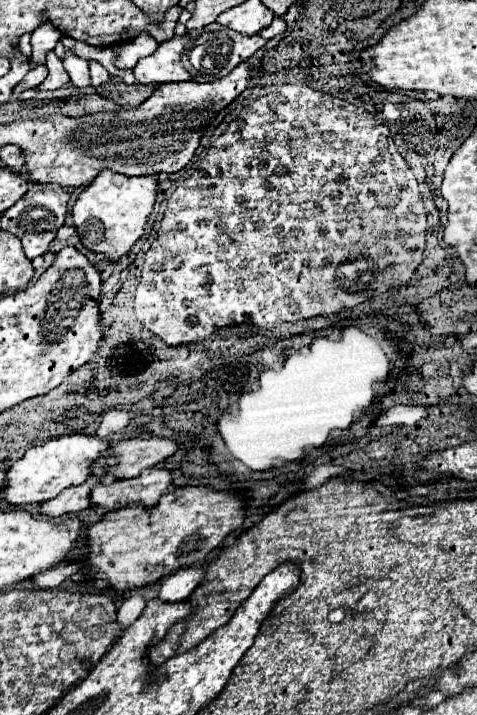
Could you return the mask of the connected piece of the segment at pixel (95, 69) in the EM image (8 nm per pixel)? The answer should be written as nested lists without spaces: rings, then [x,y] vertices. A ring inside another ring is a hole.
[[[95,60],[89,62],[89,72],[91,72],[91,84],[93,84],[95,88],[109,80],[109,72],[107,72],[99,62],[95,62]]]

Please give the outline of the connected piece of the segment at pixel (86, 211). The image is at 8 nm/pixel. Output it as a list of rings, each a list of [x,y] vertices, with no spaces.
[[[111,170],[99,172],[95,180],[79,194],[71,210],[83,246],[87,246],[93,252],[105,254],[105,258],[111,262],[119,260],[141,238],[143,226],[151,214],[155,198],[157,198],[157,176],[153,174],[125,176],[115,174]]]

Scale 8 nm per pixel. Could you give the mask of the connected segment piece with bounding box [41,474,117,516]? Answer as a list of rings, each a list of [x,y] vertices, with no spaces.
[[[103,474],[101,478],[91,476],[89,480],[85,480],[79,486],[69,486],[67,490],[63,490],[57,498],[47,500],[41,504],[41,514],[47,516],[63,516],[63,514],[77,514],[85,508],[91,506],[89,502],[89,494],[97,484],[113,484],[117,478],[113,474]]]

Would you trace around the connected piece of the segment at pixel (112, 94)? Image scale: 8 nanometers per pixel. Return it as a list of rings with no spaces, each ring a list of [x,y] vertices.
[[[119,82],[115,90],[111,90],[111,84],[107,84],[107,88],[101,88],[99,94],[115,100],[117,104],[121,104],[123,108],[133,108],[133,106],[139,106],[147,96],[151,96],[155,92],[155,84],[123,84]]]

